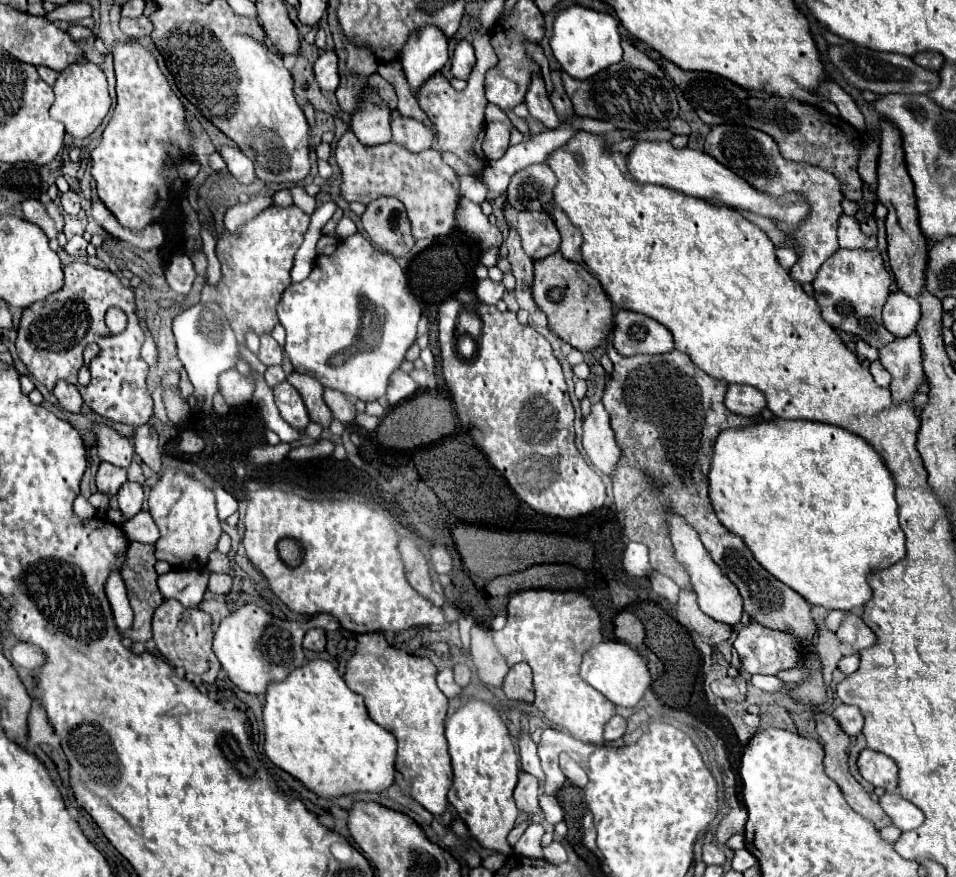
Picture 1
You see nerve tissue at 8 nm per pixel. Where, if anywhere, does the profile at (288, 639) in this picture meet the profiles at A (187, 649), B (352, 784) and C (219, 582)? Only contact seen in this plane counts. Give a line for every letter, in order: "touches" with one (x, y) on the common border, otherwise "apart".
A: touches (214, 651)
B: touches (284, 679)
C: apart

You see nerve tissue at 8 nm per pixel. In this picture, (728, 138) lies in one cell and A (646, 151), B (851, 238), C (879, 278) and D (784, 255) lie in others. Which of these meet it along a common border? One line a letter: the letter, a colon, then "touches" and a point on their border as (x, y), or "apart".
A: touches (762, 191)
B: touches (837, 230)
C: touches (823, 263)
D: touches (795, 260)

